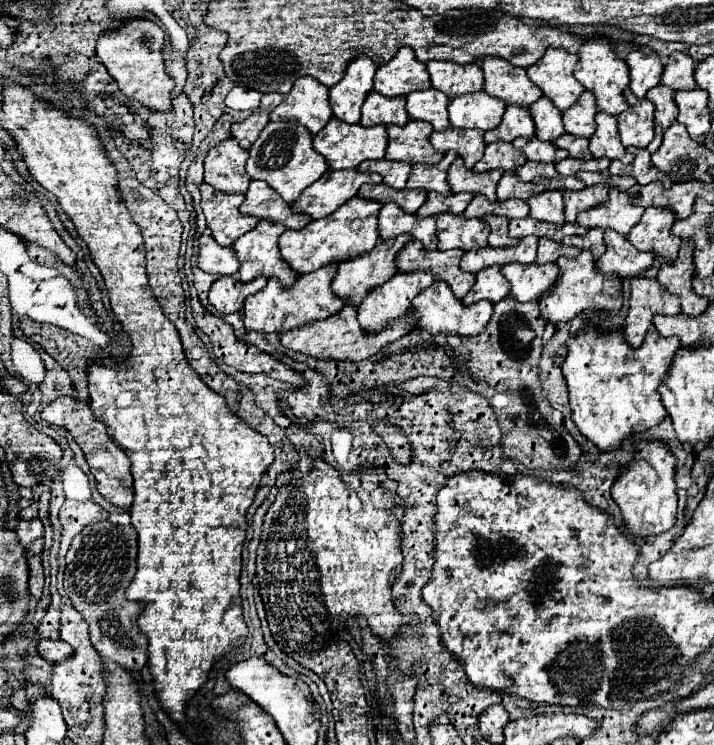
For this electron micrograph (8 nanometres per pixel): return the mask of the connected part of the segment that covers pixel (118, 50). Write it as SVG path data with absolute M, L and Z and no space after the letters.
M128 18L126 26L116 30L104 30L96 42L96 56L106 66L108 74L118 82L118 88L130 96L140 100L150 110L170 110L170 92L174 88L172 78L166 72L166 58L162 54L166 44L166 34L152 20L144 18Z

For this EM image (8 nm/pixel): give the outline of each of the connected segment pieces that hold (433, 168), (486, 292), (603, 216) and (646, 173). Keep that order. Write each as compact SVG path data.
M448 152L440 164L414 164L406 188L410 188L410 190L422 188L428 192L434 190L438 194L448 196L452 192L450 184L448 184L448 168L456 156L458 156L456 152Z
M490 266L484 268L476 274L476 284L472 290L462 298L464 304L474 304L478 300L490 300L490 302L500 302L510 294L510 282L500 274L500 266Z
M610 188L608 192L608 200L600 206L594 206L590 210L580 212L578 216L578 224L586 226L586 228L612 228L620 234L628 234L630 228L640 222L644 214L642 206L634 206L630 202L628 192L618 190L618 188Z
M638 150L632 164L622 164L620 160L612 160L612 164L610 164L608 170L612 174L618 174L618 176L630 174L630 176L636 178L638 184L650 184L654 180L660 180L664 184L664 188L672 186L672 180L664 172L658 172L654 168L654 164L650 162L650 152L648 150Z

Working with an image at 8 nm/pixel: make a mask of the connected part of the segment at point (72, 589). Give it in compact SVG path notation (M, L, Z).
M110 520L92 522L92 524L88 524L88 528L84 528L80 534L74 536L74 540L66 552L66 570L64 570L64 590L66 590L68 598L72 600L72 606L88 622L90 640L94 644L94 648L98 650L98 654L102 656L104 662L112 660L114 664L126 666L134 674L134 678L140 676L140 672L148 660L148 638L144 632L140 632L140 628L136 624L136 620L144 608L144 602L142 604L132 602L132 600L126 600L126 596L124 596L128 584L132 582L132 578L136 574L136 550L138 550L138 534L132 524L120 526L120 524L112 524Z

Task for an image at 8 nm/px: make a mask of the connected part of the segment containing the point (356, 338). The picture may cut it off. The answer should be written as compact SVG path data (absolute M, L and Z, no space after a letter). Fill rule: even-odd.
M346 304L340 312L336 312L334 316L328 316L326 320L316 320L310 324L300 326L300 330L292 330L292 332L284 332L282 344L294 352L302 352L306 356L312 358L324 358L324 360L350 360L350 362L360 362L370 358L372 354L376 354L382 346L394 342L396 338L404 336L410 332L410 328L414 328L416 320L412 320L412 310L406 312L404 316L392 320L382 332L378 334L368 334L364 328L360 328L358 318L356 318L358 308L352 304Z

